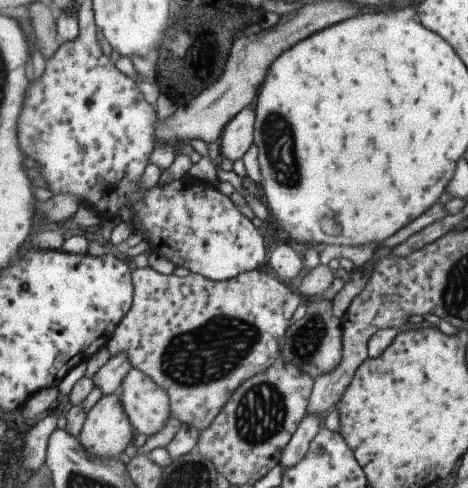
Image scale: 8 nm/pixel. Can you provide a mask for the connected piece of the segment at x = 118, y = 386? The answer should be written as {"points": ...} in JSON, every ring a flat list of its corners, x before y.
{"points":[[128,351,114,355,112,361,94,377,97,387,103,391,103,398,106,395,121,393,127,377,134,368]]}

